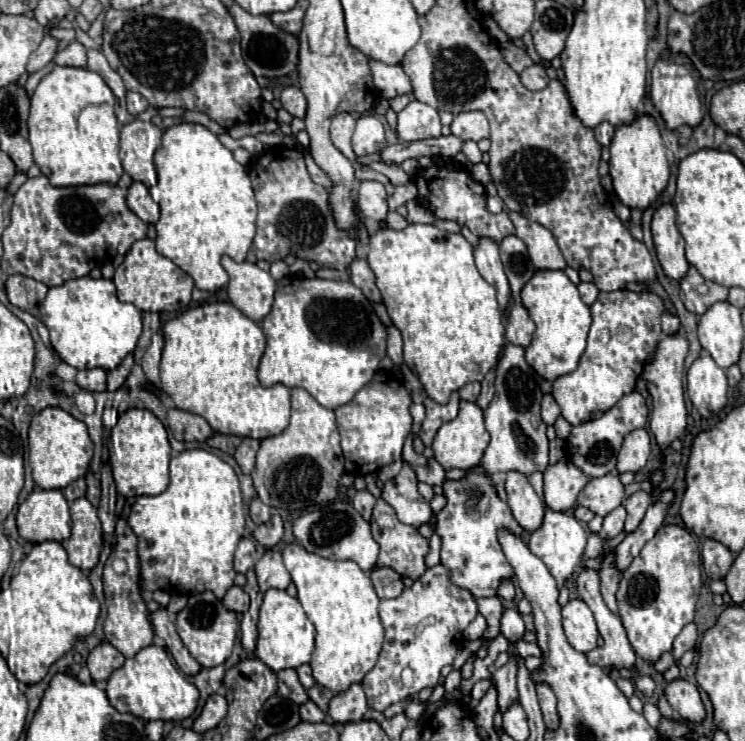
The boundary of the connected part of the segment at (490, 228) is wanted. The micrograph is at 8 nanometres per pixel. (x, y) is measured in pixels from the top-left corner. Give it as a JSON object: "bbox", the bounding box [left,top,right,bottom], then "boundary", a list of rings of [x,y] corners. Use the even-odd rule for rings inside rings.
{"bbox":[415,164,515,244],"boundary":[[[459,164],[459,168],[455,166],[423,168],[415,176],[415,186],[417,186],[417,202],[431,214],[435,214],[439,220],[453,220],[459,226],[469,228],[479,238],[489,238],[497,244],[505,236],[515,234],[515,226],[509,218],[509,212],[503,210],[501,214],[491,214],[487,210],[487,192],[483,184],[479,184],[463,164]]]}

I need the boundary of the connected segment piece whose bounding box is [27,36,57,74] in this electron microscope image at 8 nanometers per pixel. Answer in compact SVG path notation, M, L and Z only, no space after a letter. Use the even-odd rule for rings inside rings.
M45 36L45 40L41 42L41 46L29 56L27 74L37 72L37 70L43 68L47 62L51 62L53 56L55 56L55 50L57 50L57 40L53 40L51 36Z

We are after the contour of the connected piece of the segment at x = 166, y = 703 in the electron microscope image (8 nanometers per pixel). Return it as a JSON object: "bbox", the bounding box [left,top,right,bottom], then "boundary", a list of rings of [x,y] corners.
{"bbox":[107,644,199,722],"boundary":[[[151,644],[139,650],[133,658],[127,658],[125,664],[109,676],[107,698],[115,710],[129,712],[141,720],[179,722],[189,718],[195,712],[199,702],[199,690],[175,668],[165,648]]]}

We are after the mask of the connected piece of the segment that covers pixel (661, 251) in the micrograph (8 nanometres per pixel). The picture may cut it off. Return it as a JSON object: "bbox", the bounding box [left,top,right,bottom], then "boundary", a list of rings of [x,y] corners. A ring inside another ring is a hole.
{"bbox":[651,204,689,282],"boundary":[[[663,204],[651,222],[653,242],[657,250],[659,264],[667,278],[681,282],[689,270],[689,262],[683,252],[683,238],[675,228],[675,208],[671,204]]]}

